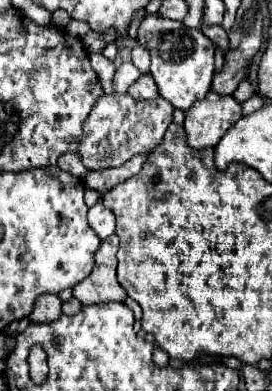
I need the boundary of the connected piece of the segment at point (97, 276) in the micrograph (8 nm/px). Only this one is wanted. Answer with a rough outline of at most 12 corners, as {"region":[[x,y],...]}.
{"region":[[119,238],[95,254],[95,270],[73,288],[83,304],[123,302],[115,278]]}

